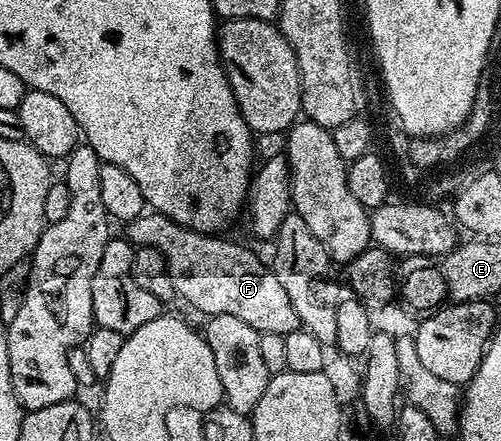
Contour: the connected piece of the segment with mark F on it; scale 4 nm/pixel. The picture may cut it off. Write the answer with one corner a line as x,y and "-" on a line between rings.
146,210
139,218
128,221
124,225
124,235
130,244
137,248
154,248
159,250
171,270
171,276
175,282
175,290
180,299
185,299
197,312
202,312
202,317
208,318
219,314
231,314
247,322
256,332
267,334
291,334
299,327
295,306
291,306
291,298
287,296
287,290
283,288
283,282
277,277
276,271
269,268
249,248
236,244
233,240
220,240
222,237
208,232
196,232
171,218
167,218
162,212

